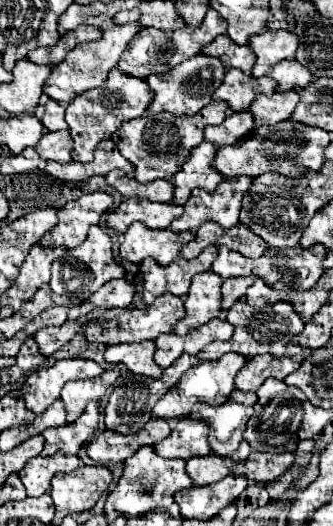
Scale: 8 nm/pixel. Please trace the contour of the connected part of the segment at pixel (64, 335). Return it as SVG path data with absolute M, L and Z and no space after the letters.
M65 321L61 327L43 327L35 333L35 341L39 345L39 351L45 357L51 357L55 351L65 347L81 329L79 321Z

